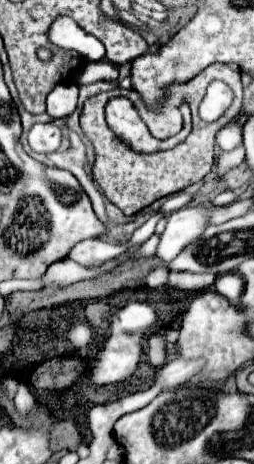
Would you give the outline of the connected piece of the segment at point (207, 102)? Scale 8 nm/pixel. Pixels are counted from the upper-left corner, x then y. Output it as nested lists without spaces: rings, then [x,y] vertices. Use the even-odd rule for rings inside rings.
[[[212,81],[200,103],[200,109],[198,109],[200,117],[204,121],[216,121],[232,105],[232,99],[234,99],[234,93],[226,83]]]

